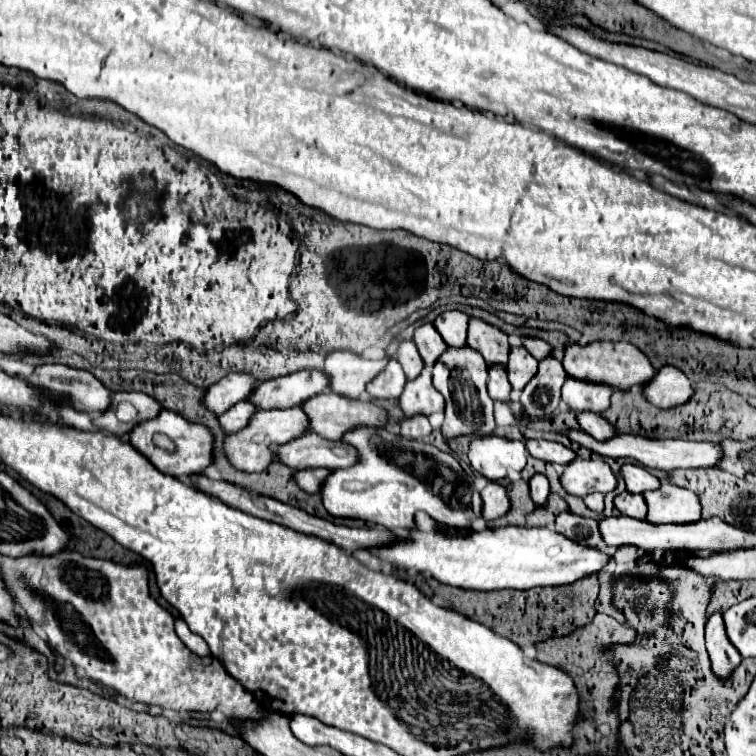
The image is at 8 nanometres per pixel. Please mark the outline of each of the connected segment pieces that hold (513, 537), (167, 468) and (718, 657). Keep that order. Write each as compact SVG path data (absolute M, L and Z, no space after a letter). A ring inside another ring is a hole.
M426 513L416 515L416 529L408 533L406 543L372 549L372 555L402 567L410 573L428 571L444 585L492 591L492 589L532 589L560 587L596 575L608 561L608 555L594 547L582 547L572 539L544 527L498 527L476 531L468 537L448 537L442 527Z
M164 409L156 419L150 419L146 423L140 423L136 425L132 431L130 431L130 441L136 449L142 451L142 455L146 455L156 469L168 473L168 475L174 475L174 477L180 477L180 475L202 475L206 471L208 465L214 463L214 435L212 431L208 431L208 427L200 425L200 423L188 423L182 415L176 415L174 411L168 411ZM156 433L164 433L168 435L174 445L176 445L176 453L168 453L164 449L158 449L154 445L154 435Z
M714 613L708 617L706 649L708 649L710 661L712 661L712 669L718 677L728 677L742 661L736 647L732 647L732 643L728 643L722 613Z

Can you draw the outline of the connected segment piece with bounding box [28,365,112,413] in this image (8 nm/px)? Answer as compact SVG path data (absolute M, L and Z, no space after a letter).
M42 365L28 377L34 387L70 395L74 409L82 413L104 413L112 403L112 391L106 389L90 371L78 371L66 365Z

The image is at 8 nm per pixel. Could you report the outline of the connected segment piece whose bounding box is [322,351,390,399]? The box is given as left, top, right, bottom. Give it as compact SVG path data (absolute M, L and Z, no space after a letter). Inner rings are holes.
M334 351L326 355L324 361L324 371L330 375L330 387L332 391L340 395L350 395L350 397L360 397L366 389L366 383L376 377L388 363L390 355L384 355L382 359L362 359L354 351Z

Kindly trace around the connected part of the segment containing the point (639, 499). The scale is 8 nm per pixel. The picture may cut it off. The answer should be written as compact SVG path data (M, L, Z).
M624 491L624 493L616 495L614 505L626 517L640 519L640 521L646 517L646 503L644 503L644 497L642 495L632 495L632 493Z

